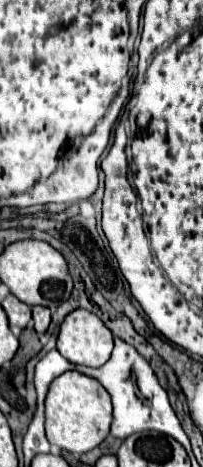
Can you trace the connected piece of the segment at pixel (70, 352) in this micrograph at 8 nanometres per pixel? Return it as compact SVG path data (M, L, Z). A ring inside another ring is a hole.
M75 309L61 323L57 351L75 365L101 367L113 351L113 333L87 309Z

